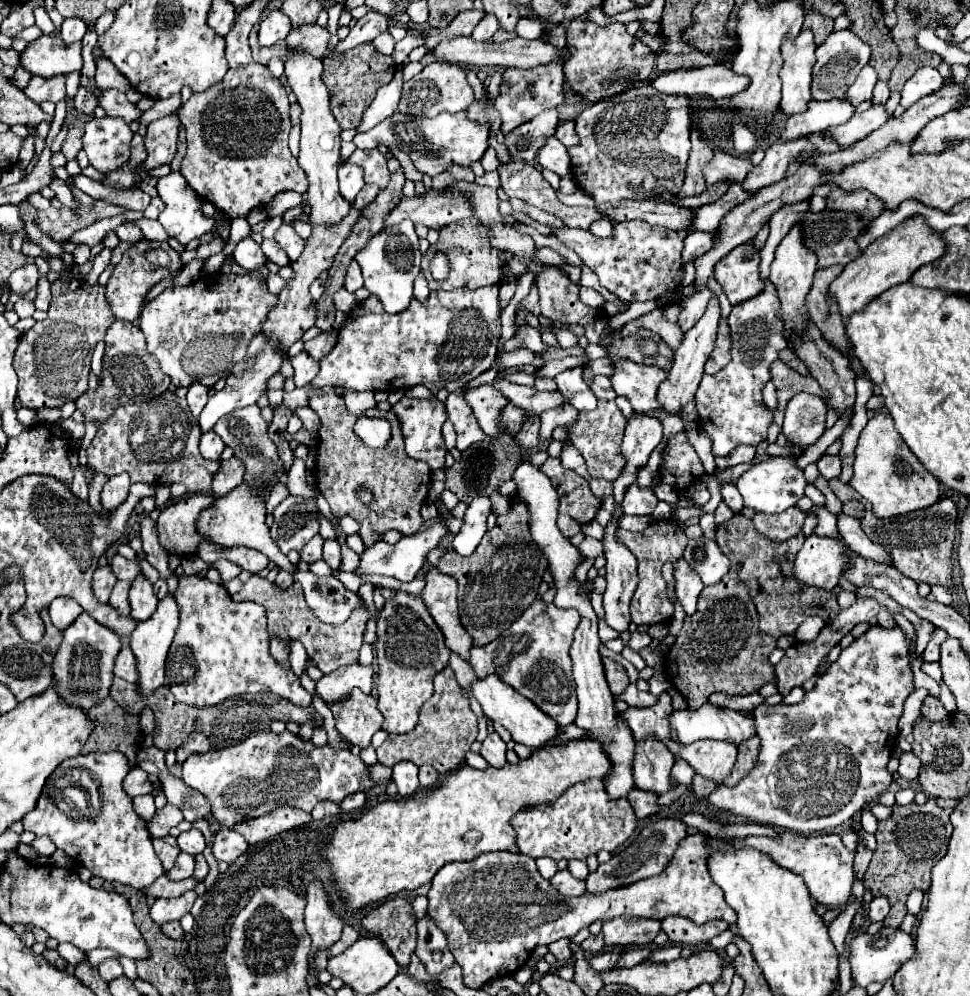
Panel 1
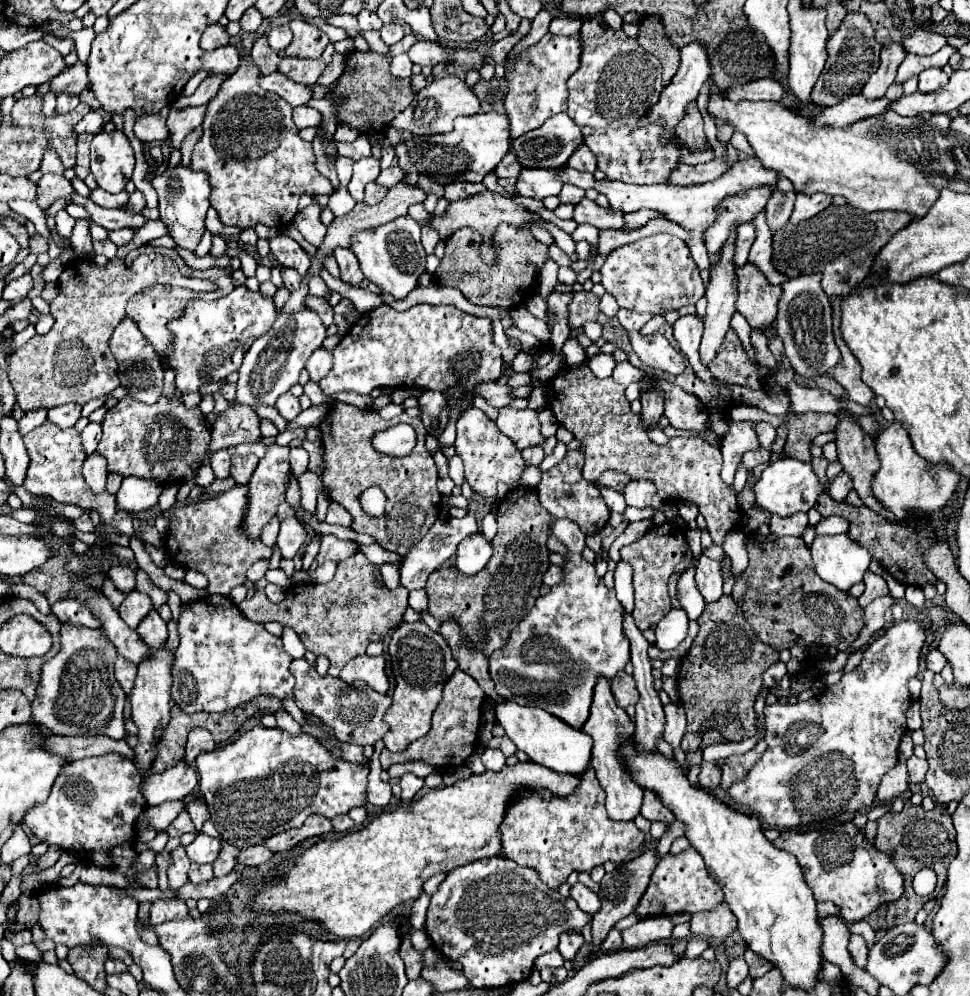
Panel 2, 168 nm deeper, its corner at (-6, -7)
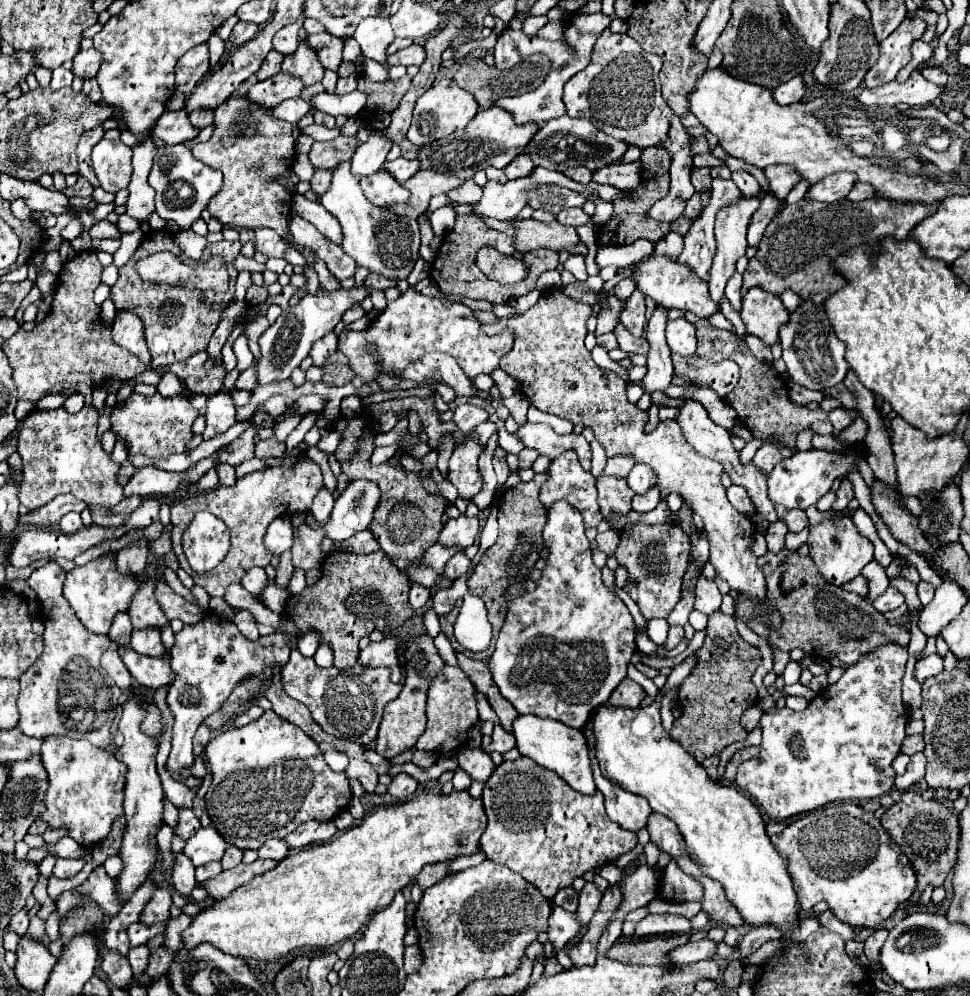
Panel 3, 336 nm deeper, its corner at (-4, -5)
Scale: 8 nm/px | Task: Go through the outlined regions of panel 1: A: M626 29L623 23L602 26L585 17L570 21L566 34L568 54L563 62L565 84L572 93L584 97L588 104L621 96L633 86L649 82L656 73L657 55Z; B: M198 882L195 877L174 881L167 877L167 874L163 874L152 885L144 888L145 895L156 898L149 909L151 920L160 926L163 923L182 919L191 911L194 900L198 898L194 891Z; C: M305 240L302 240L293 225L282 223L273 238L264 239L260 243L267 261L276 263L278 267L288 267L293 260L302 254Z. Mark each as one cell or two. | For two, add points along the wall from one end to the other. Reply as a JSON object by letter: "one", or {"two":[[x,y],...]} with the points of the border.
{"A":"one","B":{"two":[[193,890],[186,890],[173,898],[156,898]]},"C":{"two":[[274,238],[283,250],[291,261]]}}

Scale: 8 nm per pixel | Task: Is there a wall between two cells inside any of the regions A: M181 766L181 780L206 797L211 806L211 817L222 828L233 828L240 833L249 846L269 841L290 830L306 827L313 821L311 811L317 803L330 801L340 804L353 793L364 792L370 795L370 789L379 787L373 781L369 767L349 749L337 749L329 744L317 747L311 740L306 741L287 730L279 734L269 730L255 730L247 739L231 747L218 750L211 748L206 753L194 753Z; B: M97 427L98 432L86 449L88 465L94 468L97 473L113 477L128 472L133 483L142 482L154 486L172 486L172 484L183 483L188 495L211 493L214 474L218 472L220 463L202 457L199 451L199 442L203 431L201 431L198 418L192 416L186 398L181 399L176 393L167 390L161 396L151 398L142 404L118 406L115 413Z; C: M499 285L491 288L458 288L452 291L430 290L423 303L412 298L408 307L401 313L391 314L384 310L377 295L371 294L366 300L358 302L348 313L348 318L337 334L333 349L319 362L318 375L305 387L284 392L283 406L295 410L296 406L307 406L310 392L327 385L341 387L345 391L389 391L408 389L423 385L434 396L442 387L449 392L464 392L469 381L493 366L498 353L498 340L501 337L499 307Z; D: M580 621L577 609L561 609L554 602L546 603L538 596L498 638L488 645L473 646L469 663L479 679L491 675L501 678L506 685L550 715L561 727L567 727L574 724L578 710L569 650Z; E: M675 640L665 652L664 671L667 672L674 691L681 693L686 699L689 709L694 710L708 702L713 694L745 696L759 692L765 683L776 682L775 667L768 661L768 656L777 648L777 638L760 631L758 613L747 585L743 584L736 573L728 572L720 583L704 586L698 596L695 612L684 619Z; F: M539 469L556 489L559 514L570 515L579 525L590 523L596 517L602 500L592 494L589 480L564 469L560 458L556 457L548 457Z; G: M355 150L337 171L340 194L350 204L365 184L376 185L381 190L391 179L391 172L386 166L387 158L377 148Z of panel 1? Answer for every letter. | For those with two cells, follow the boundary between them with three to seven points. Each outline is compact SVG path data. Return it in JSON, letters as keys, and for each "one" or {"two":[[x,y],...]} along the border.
{"A":{"two":[[310,813],[302,808],[282,805],[265,815],[238,823],[233,828]]},"B":"one","C":"one","D":"one","E":"one","F":"one","G":{"two":[[347,162],[357,164],[362,169],[365,183]]}}

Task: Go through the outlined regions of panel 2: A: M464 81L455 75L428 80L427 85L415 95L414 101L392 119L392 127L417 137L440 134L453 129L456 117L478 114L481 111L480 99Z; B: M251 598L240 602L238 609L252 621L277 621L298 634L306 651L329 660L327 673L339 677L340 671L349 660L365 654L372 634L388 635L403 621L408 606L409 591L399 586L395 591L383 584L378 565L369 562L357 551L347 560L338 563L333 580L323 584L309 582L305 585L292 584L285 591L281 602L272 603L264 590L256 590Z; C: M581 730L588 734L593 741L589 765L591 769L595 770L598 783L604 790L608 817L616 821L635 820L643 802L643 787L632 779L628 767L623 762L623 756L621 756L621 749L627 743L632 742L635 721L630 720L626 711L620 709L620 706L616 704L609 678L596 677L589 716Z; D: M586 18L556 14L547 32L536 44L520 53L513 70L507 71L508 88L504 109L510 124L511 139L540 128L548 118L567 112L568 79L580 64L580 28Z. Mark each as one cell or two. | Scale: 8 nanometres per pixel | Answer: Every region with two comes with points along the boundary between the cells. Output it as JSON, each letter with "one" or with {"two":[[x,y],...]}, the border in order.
{"A":"one","B":"one","C":"one","D":{"two":[[549,32],[555,35],[579,33]]}}

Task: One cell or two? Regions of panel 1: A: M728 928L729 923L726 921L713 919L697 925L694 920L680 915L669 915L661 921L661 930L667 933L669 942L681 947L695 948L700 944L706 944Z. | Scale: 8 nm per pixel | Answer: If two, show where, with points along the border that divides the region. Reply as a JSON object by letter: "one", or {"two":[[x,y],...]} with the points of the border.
{"A":"one"}

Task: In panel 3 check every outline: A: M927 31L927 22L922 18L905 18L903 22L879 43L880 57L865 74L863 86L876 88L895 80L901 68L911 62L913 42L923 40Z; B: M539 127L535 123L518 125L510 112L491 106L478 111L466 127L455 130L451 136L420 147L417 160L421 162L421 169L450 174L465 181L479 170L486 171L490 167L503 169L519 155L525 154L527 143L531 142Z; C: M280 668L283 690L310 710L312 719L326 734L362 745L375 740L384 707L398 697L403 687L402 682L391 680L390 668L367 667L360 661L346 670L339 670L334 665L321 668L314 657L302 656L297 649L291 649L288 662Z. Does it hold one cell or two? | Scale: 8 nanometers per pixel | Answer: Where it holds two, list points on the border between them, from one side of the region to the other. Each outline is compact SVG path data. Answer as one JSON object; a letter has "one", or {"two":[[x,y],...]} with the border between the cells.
{"A":"one","B":"one","C":"one"}

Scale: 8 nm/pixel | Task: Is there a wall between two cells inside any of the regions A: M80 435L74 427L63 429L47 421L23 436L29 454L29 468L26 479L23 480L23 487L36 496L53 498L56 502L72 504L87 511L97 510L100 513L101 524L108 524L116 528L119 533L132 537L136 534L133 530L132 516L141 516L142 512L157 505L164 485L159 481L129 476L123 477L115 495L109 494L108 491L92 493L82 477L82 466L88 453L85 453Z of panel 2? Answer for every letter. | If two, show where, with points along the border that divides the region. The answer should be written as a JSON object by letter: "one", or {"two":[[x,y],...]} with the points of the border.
{"A":{"two":[[115,495],[115,506],[126,511],[131,516]]}}

